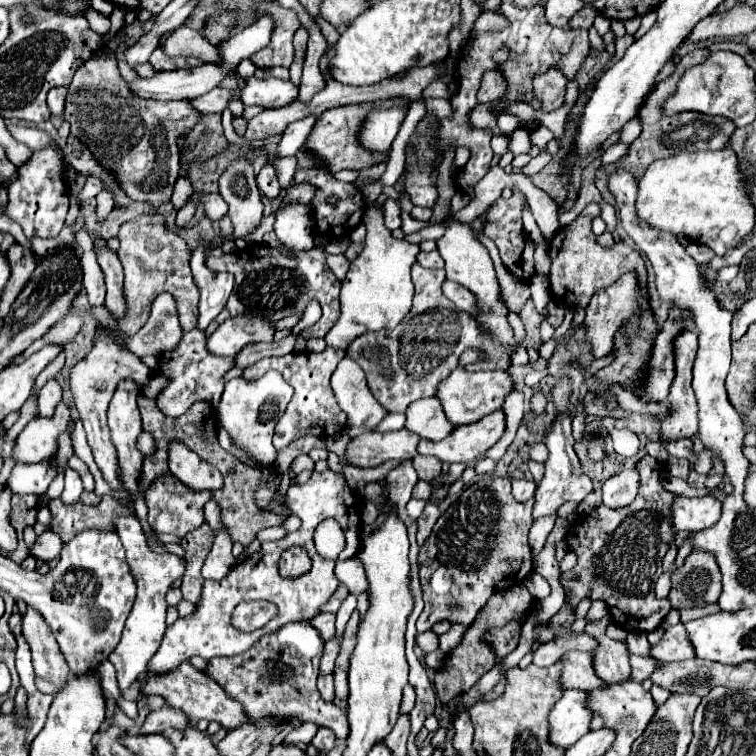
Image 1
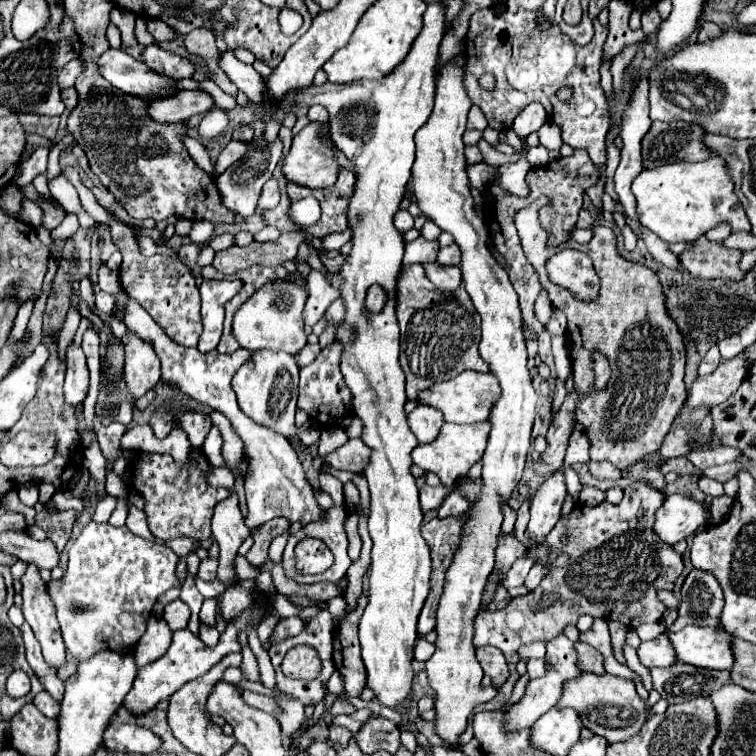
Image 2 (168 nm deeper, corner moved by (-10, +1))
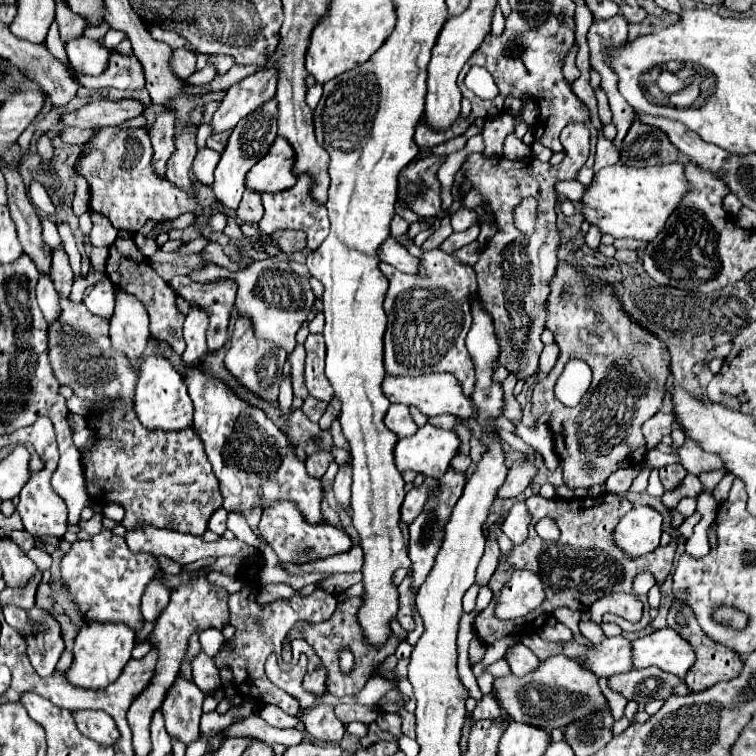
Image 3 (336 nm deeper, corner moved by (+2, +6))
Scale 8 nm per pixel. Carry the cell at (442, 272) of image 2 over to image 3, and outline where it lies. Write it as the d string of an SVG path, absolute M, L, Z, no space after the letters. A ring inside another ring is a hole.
M388 238L382 246L380 246L380 260L392 264L394 268L398 268L400 272L408 272L408 274L418 274L420 270L420 258L414 258L404 246L400 246L394 238Z

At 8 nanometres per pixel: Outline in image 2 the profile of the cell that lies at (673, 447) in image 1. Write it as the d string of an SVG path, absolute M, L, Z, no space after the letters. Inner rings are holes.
M674 429L664 437L660 447L660 455L666 460L675 457L686 457L690 453L688 443L690 443L690 435L686 435L684 429Z

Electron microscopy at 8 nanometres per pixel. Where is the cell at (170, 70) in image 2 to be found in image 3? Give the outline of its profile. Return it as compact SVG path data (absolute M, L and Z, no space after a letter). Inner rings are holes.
M120 52L110 54L108 70L100 76L84 76L78 74L78 82L86 88L98 90L98 88L118 88L118 90L142 90L144 88L144 72L142 64L136 60L134 54L126 56Z

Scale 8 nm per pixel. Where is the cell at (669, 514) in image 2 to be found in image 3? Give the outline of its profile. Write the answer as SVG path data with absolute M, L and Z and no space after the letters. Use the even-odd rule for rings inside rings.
M652 506L632 508L616 526L614 540L626 556L644 556L658 548L664 516Z

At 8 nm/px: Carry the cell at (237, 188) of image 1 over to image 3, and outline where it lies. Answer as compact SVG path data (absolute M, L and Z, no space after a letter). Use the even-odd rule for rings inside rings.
M270 100L264 108L248 114L244 120L240 120L240 124L232 130L232 136L228 140L226 150L222 152L222 158L214 171L214 184L212 190L218 198L218 202L226 208L226 210L236 210L240 204L240 198L246 190L246 174L250 172L250 168L262 158L266 156L268 148L272 146L276 138L276 100Z

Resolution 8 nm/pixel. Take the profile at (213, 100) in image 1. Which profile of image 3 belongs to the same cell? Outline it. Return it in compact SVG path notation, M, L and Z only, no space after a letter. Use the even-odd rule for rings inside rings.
M136 98L122 100L100 100L88 106L82 106L76 112L64 114L64 124L80 126L80 128L100 128L100 126L118 126L136 116L144 114L144 104Z

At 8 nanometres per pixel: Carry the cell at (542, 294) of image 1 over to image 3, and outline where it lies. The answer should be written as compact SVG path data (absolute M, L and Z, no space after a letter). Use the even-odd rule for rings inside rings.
M536 422L532 428L528 430L517 430L515 425L514 434L520 436L524 442L532 444L544 458L546 466L550 470L556 470L558 468L558 456L554 454L554 440L552 440L552 432L548 428L546 422Z

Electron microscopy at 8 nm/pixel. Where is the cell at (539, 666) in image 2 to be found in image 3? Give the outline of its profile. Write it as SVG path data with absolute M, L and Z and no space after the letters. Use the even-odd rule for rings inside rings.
M502 658L502 660L498 660L498 662L494 662L492 666L488 666L488 672L490 672L490 674L494 674L494 676L498 676L498 678L502 678L502 676L510 676L510 674L512 674L510 664L508 664L508 662L504 662L504 658Z

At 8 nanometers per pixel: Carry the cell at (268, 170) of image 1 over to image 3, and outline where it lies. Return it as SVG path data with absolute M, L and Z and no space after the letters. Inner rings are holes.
M248 190L244 192L242 196L242 202L236 210L236 216L240 222L258 222L264 214L264 206L262 206L262 198L260 198L260 192L254 192L254 190Z

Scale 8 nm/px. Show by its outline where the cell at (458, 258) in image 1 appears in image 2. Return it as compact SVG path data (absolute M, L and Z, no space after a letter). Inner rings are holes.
M464 55L454 57L452 61L448 61L442 69L440 69L440 77L438 77L438 85L436 85L436 103L434 103L434 111L428 119L428 123L416 133L416 161L412 167L412 189L414 195L418 199L418 207L432 217L432 221L442 229L454 235L456 245L460 245L462 251L462 279L466 285L466 291L478 311L478 315L482 317L482 341L480 341L480 357L488 363L492 375L498 379L500 383L500 397L496 401L496 405L492 407L492 413L488 417L488 421L492 423L490 435L488 435L488 447L484 451L482 463L482 491L480 497L476 499L476 503L472 505L472 511L462 527L460 533L460 545L454 553L454 559L446 571L444 577L444 593L440 597L438 609L436 609L436 651L434 655L426 661L426 673L428 673L428 685L434 691L434 711L436 711L436 719L434 719L434 733L450 747L456 749L460 747L460 735L466 731L468 725L468 717L470 713L490 701L496 695L496 689L484 689L482 683L482 667L474 655L474 645L472 645L472 635L474 635L474 619L480 611L480 597L486 585L488 575L494 571L494 551L498 545L498 533L500 533L500 525L502 525L502 505L508 503L512 491L516 489L520 477L522 477L522 469L526 463L526 455L530 451L530 439L532 439L532 425L534 425L534 417L536 417L536 401L538 395L532 387L530 375L528 375L528 367L526 367L526 343L524 343L524 331L522 331L522 317L520 317L520 309L518 309L518 301L516 301L516 293L512 289L512 283L508 279L508 273L504 273L504 269L500 269L500 265L496 263L494 255L488 251L486 239L488 239L488 227L484 223L484 219L480 219L474 211L474 201L470 195L470 181L466 175L466 159L464 159L464 143L462 143L462 135L466 131L466 117L468 111L472 107L472 101L464 89Z

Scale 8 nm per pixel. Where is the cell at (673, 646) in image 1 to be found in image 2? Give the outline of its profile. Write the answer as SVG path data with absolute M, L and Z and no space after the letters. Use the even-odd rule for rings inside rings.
M658 635L652 641L640 643L636 653L638 653L640 663L644 667L648 667L648 669L652 669L652 667L668 667L668 665L672 665L676 661L674 649L672 649L666 635Z

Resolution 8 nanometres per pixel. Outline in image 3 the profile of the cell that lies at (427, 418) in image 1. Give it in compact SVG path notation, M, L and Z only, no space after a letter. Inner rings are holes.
M392 404L388 408L388 416L384 422L398 438L406 438L406 436L412 436L418 432L418 426L410 416L408 406L404 406L404 404Z

